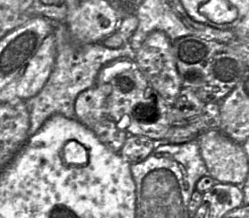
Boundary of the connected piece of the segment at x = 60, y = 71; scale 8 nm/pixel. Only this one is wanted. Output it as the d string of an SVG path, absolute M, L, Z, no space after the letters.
M50 22L55 36L55 64L41 91L25 101L30 118L29 138L36 134L44 122L54 114L61 114L68 119L75 119L74 105L78 94L95 86L100 70L117 59L134 60L135 55L135 51L128 43L117 49L107 48L101 43L78 44L71 39L65 22Z

